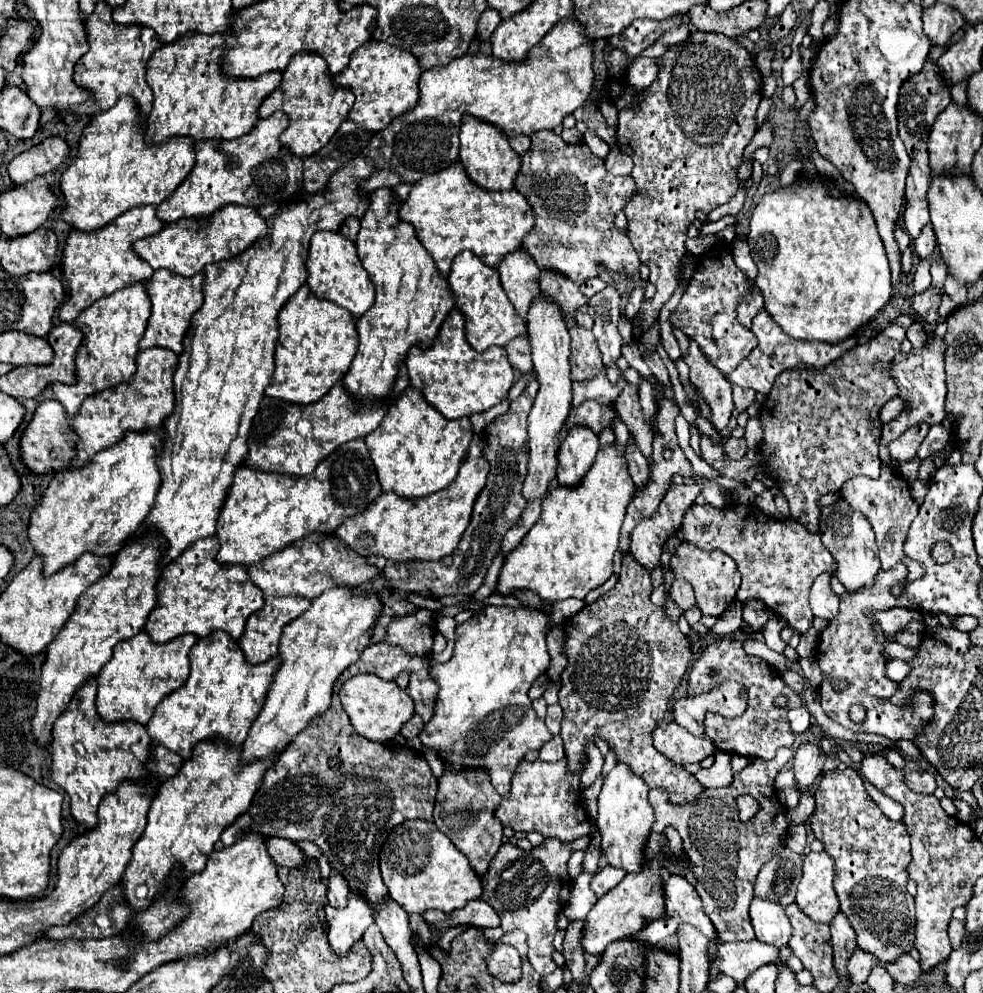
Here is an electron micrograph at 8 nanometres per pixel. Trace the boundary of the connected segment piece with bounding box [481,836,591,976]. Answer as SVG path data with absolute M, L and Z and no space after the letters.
M581 836L569 844L545 838L545 842L539 848L533 848L529 852L517 848L511 842L505 842L501 844L493 862L489 864L489 870L481 876L483 882L481 898L497 910L503 930L519 928L527 934L529 946L527 958L541 976L557 970L557 964L553 962L551 956L555 952L553 948L553 936L557 932L555 920L569 900L571 878L567 874L567 860L573 850L585 850L589 842L591 842L589 836Z

